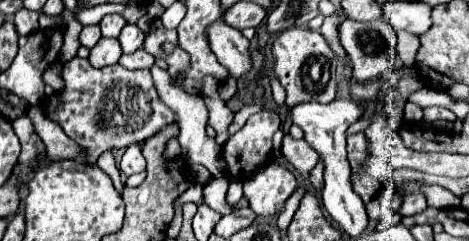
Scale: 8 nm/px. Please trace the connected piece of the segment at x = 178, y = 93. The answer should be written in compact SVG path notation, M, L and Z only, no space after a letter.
M153 65L153 67L151 67L151 73L153 73L155 87L157 87L163 103L165 103L167 107L171 107L171 109L175 111L175 115L177 115L175 121L179 123L179 129L181 129L181 133L179 133L181 157L187 161L187 165L193 165L193 163L195 163L195 165L203 165L205 169L209 169L209 173L211 173L213 177L215 177L215 175L225 177L223 171L227 171L227 167L223 167L223 163L219 163L219 151L221 151L221 147L219 147L213 139L209 139L207 133L205 133L207 117L209 117L209 115L207 115L207 105L203 103L203 99L191 97L191 95L185 93L183 89L175 87L175 85L171 83L171 75L169 75L165 69L161 69L161 67Z

